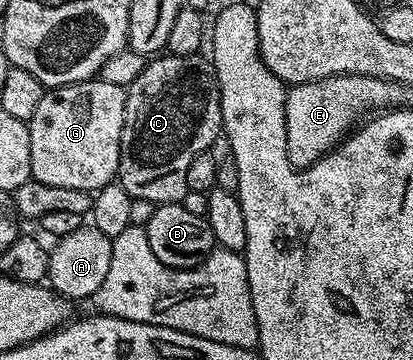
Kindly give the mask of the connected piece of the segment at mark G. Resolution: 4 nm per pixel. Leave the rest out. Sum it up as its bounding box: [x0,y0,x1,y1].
[27,79,126,191]

